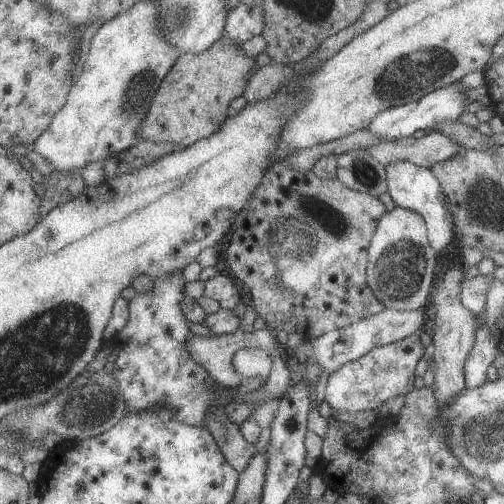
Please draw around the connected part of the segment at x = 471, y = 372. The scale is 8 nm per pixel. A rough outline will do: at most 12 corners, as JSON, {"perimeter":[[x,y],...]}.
{"perimeter":[[477,325],[464,360],[467,387],[484,383],[487,366],[499,363],[498,338]]}

